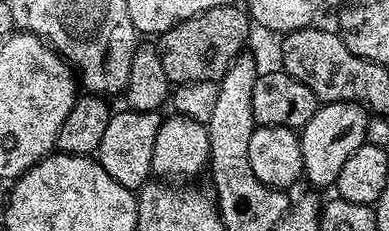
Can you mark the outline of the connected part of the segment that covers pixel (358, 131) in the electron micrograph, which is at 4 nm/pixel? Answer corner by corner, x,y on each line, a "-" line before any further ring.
321,103
318,106
311,121
307,121
307,125
299,131
303,175
306,180
309,178
311,186
332,188
336,184
347,157
366,143
369,116
370,112
359,103

